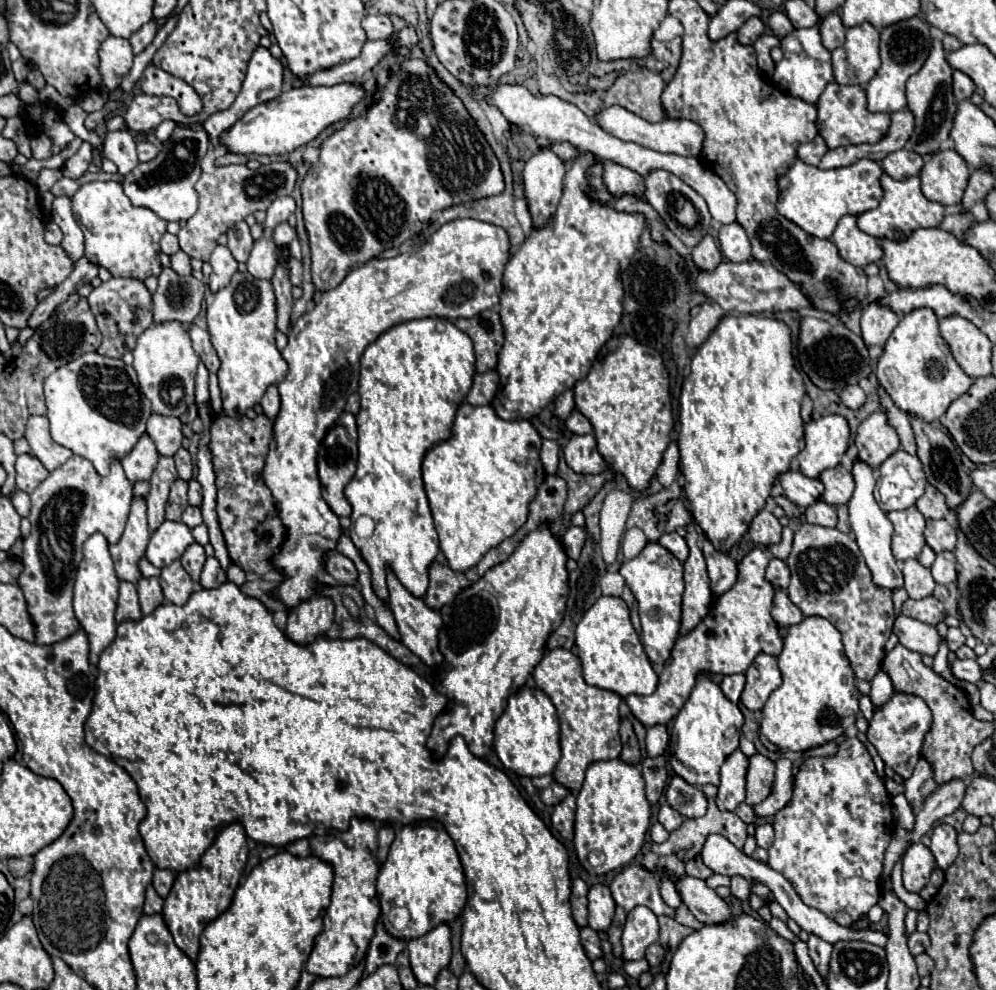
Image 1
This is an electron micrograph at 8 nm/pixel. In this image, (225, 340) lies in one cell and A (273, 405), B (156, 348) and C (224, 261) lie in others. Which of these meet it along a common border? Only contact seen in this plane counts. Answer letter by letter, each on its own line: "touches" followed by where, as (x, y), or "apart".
A: touches (265, 391)
B: apart
C: touches (225, 285)

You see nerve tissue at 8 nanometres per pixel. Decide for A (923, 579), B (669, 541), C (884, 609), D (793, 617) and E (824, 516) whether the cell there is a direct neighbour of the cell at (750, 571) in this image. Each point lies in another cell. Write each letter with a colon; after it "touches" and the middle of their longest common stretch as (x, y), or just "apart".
A: apart
B: apart
C: touches (791, 546)
D: touches (772, 607)
E: apart

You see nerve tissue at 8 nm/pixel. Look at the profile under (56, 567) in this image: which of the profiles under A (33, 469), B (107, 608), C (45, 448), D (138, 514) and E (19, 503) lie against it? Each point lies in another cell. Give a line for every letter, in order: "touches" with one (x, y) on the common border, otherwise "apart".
A: touches (40, 483)
B: touches (77, 570)
C: touches (61, 465)
D: touches (125, 523)
E: touches (30, 505)

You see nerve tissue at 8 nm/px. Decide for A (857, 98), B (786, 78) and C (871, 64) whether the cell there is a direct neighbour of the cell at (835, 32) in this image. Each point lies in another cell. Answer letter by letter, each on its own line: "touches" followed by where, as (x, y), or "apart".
A: apart
B: touches (821, 39)
C: touches (843, 42)

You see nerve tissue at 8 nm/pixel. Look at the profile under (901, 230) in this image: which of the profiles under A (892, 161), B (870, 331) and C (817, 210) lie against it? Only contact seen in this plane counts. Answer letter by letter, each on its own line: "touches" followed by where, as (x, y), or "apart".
A: touches (899, 179)
B: apart
C: touches (879, 200)

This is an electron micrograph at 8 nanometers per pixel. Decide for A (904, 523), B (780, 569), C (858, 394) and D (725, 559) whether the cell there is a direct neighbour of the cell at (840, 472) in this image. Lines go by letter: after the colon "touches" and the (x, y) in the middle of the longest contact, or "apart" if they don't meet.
A: apart
B: apart
C: apart
D: apart

